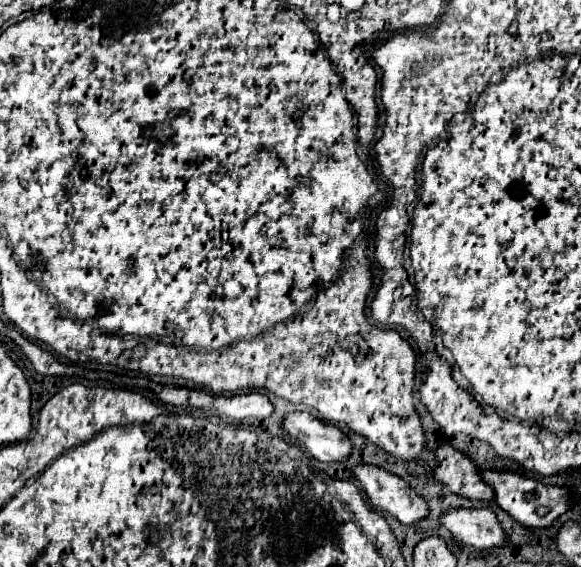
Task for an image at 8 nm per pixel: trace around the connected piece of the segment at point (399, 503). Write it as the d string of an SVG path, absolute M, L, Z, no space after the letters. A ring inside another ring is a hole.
M365 463L351 467L351 475L363 485L375 509L387 511L407 525L427 517L427 503L401 477Z

